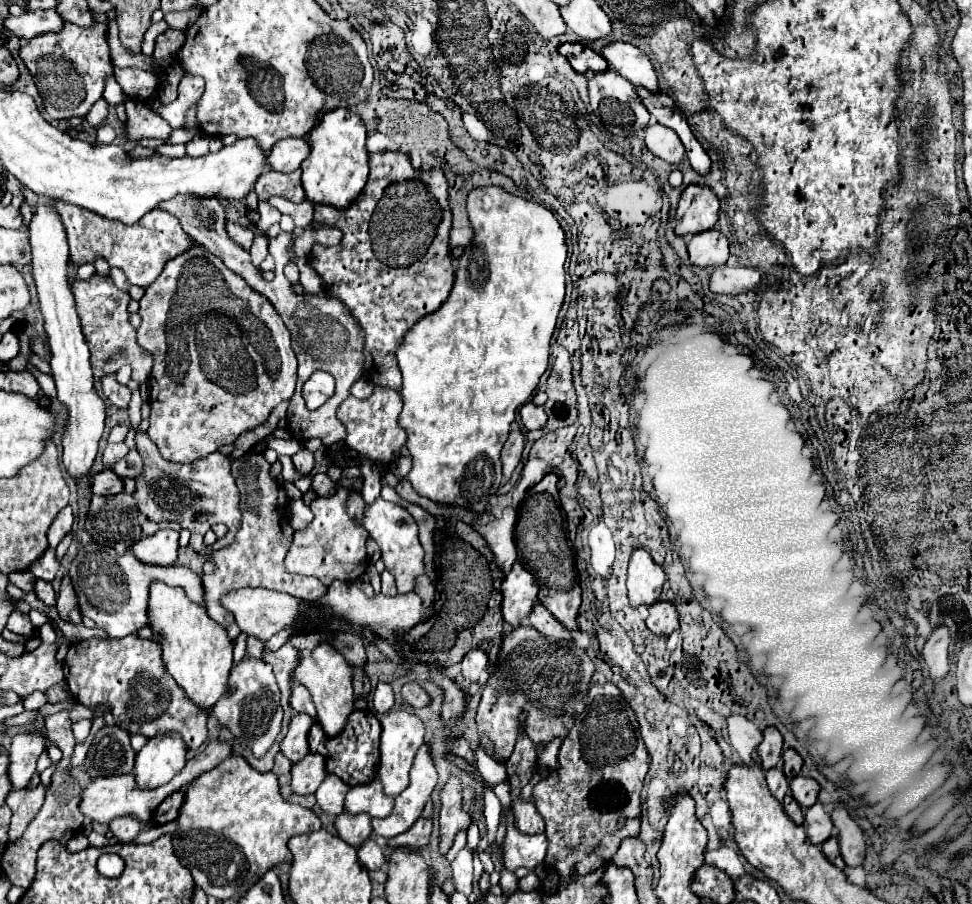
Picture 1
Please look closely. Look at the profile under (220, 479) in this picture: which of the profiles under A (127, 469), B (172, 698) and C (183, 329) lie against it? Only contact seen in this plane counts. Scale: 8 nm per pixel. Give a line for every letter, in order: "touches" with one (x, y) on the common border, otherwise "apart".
A: touches (142, 461)
B: apart
C: touches (173, 461)

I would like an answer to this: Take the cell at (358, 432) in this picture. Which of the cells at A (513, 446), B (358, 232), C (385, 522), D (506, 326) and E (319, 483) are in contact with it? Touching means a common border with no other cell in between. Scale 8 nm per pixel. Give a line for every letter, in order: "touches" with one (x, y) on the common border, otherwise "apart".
A: apart
B: touches (388, 387)
C: apart
D: touches (397, 417)
E: apart

